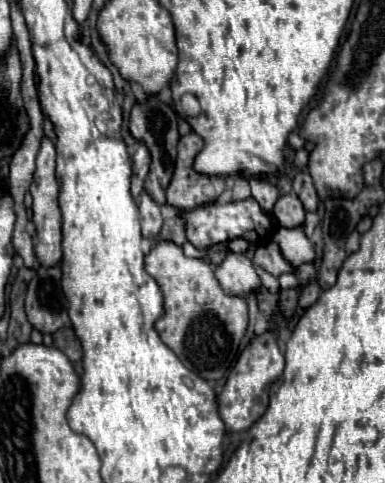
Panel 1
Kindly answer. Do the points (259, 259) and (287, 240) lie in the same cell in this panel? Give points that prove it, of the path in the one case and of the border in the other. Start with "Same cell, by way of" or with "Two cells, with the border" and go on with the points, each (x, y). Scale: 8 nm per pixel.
Two cells, with the border (272, 240), (276, 241), (276, 244), (278, 244), (279, 249), (282, 251), (282, 256), (295, 269)

